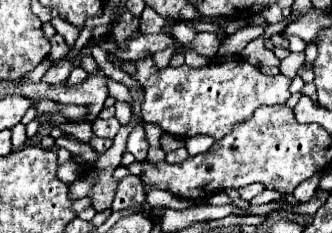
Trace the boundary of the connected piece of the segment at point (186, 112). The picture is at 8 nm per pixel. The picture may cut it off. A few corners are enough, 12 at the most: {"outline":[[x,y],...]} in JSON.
{"outline":[[240,56],[204,68],[134,64],[142,120],[220,140],[290,78]]}

